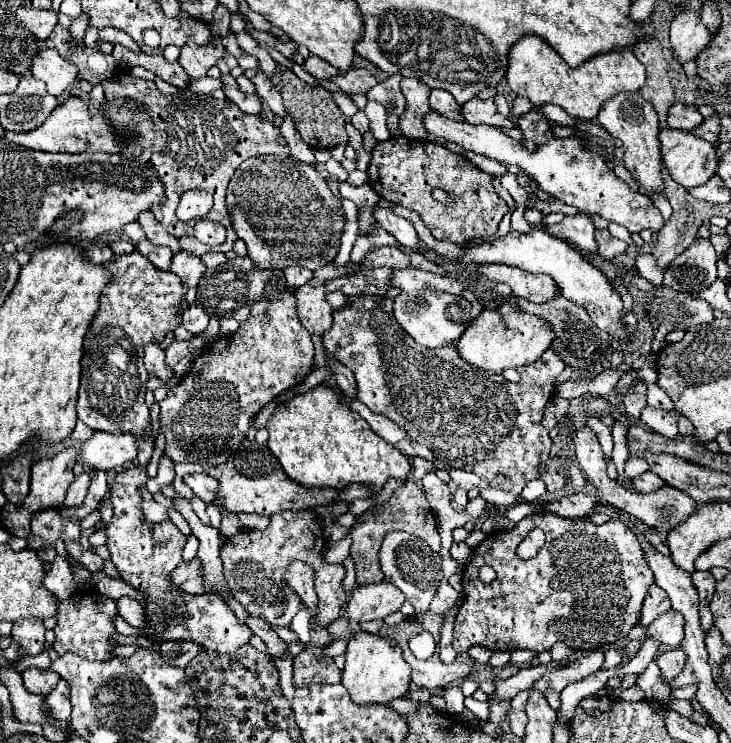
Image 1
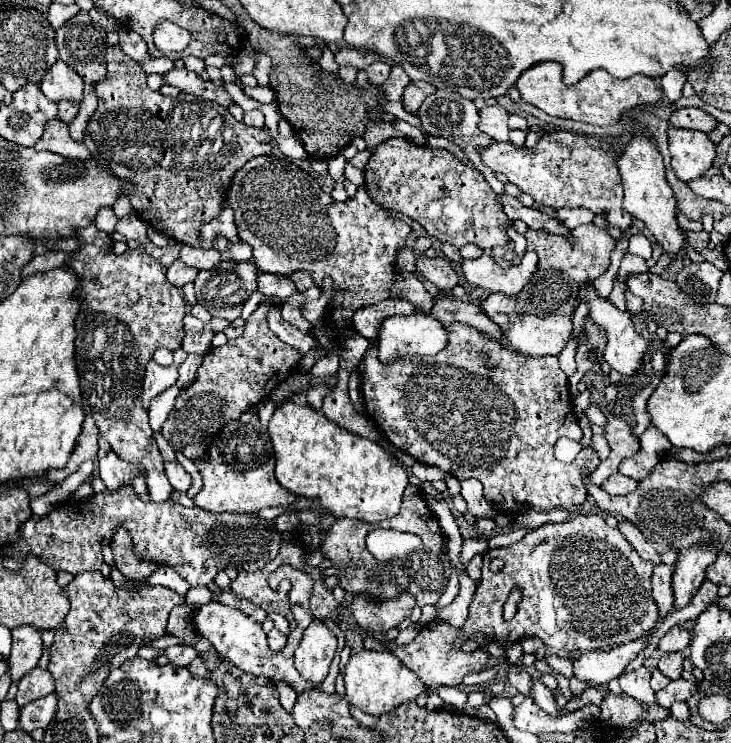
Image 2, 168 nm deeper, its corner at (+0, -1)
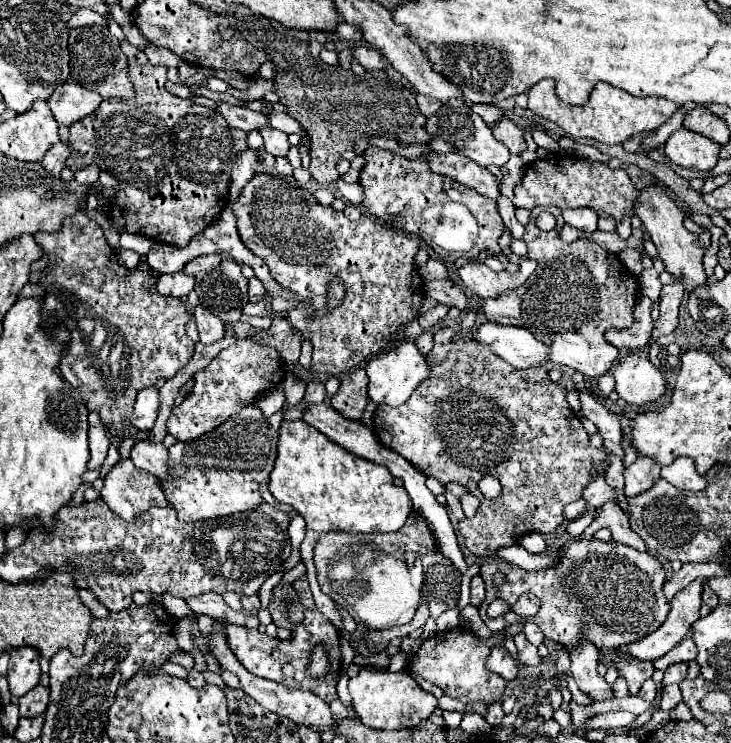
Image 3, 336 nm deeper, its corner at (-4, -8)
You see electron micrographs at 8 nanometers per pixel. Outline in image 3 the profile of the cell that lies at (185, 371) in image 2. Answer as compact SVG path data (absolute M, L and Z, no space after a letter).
M202 305L194 309L194 317L202 343L214 343L224 337L224 321L220 317L208 313Z

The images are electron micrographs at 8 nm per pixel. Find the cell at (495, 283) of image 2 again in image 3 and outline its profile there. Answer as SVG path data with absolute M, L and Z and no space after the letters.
M522 257L518 271L492 271L484 263L466 263L458 269L462 283L478 297L498 297L504 291L524 285L524 281L534 273L536 261Z

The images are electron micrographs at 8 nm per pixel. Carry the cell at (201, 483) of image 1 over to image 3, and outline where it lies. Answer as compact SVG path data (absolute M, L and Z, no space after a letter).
M150 439L138 441L132 447L130 459L138 469L144 469L156 477L164 477L164 461L166 461L166 453L168 449L164 447L164 443L154 443Z

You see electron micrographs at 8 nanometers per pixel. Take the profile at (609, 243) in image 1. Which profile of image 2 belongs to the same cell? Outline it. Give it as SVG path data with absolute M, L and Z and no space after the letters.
M594 224L580 226L572 234L572 240L562 236L546 234L542 230L528 230L528 250L534 250L540 258L538 272L534 274L534 282L528 284L520 296L510 298L510 316L506 316L506 296L502 292L490 294L490 298L500 298L498 304L492 302L490 318L500 326L504 336L508 338L506 344L514 352L524 356L558 356L572 334L572 312L576 308L576 290L584 282L596 280L610 264L610 254L616 246L616 240L608 234L606 228L598 228Z

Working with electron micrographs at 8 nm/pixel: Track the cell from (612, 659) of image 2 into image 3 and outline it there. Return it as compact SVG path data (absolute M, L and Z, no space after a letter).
M694 581L692 585L676 593L670 601L670 613L666 621L652 635L628 645L630 655L640 661L656 661L658 657L674 649L684 639L692 623L700 619L698 611L702 605L702 585L704 581Z

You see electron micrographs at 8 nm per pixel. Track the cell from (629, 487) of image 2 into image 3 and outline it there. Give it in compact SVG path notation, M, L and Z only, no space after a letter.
M598 475L594 481L590 481L584 489L582 489L582 499L590 505L590 507L600 507L604 501L616 499L616 493L612 487L606 485L604 475Z

